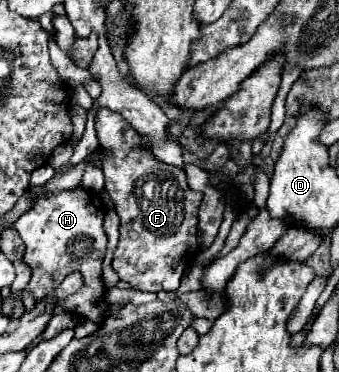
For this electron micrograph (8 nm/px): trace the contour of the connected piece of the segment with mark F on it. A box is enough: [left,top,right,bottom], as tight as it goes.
[96,108,202,292]

